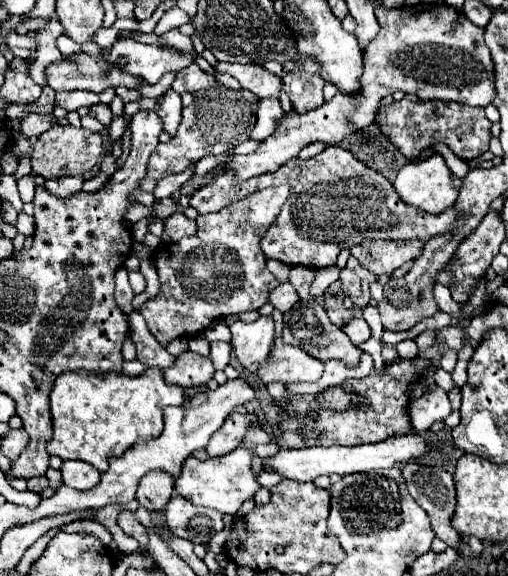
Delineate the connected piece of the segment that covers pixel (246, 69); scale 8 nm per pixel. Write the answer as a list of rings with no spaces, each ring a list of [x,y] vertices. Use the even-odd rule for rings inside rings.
[[[218,62],[214,66],[216,72],[224,72],[234,76],[244,90],[250,90],[258,98],[278,98],[282,90],[280,78],[270,74],[258,64],[228,64],[228,62]]]

